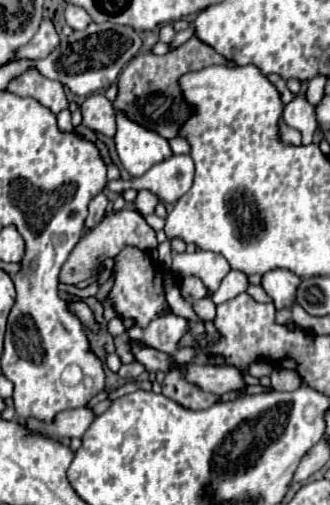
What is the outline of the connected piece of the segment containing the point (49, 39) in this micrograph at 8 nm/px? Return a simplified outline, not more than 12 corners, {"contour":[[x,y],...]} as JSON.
{"contour":[[43,19],[35,37],[17,51],[21,59],[43,59],[57,45],[53,21]]}

